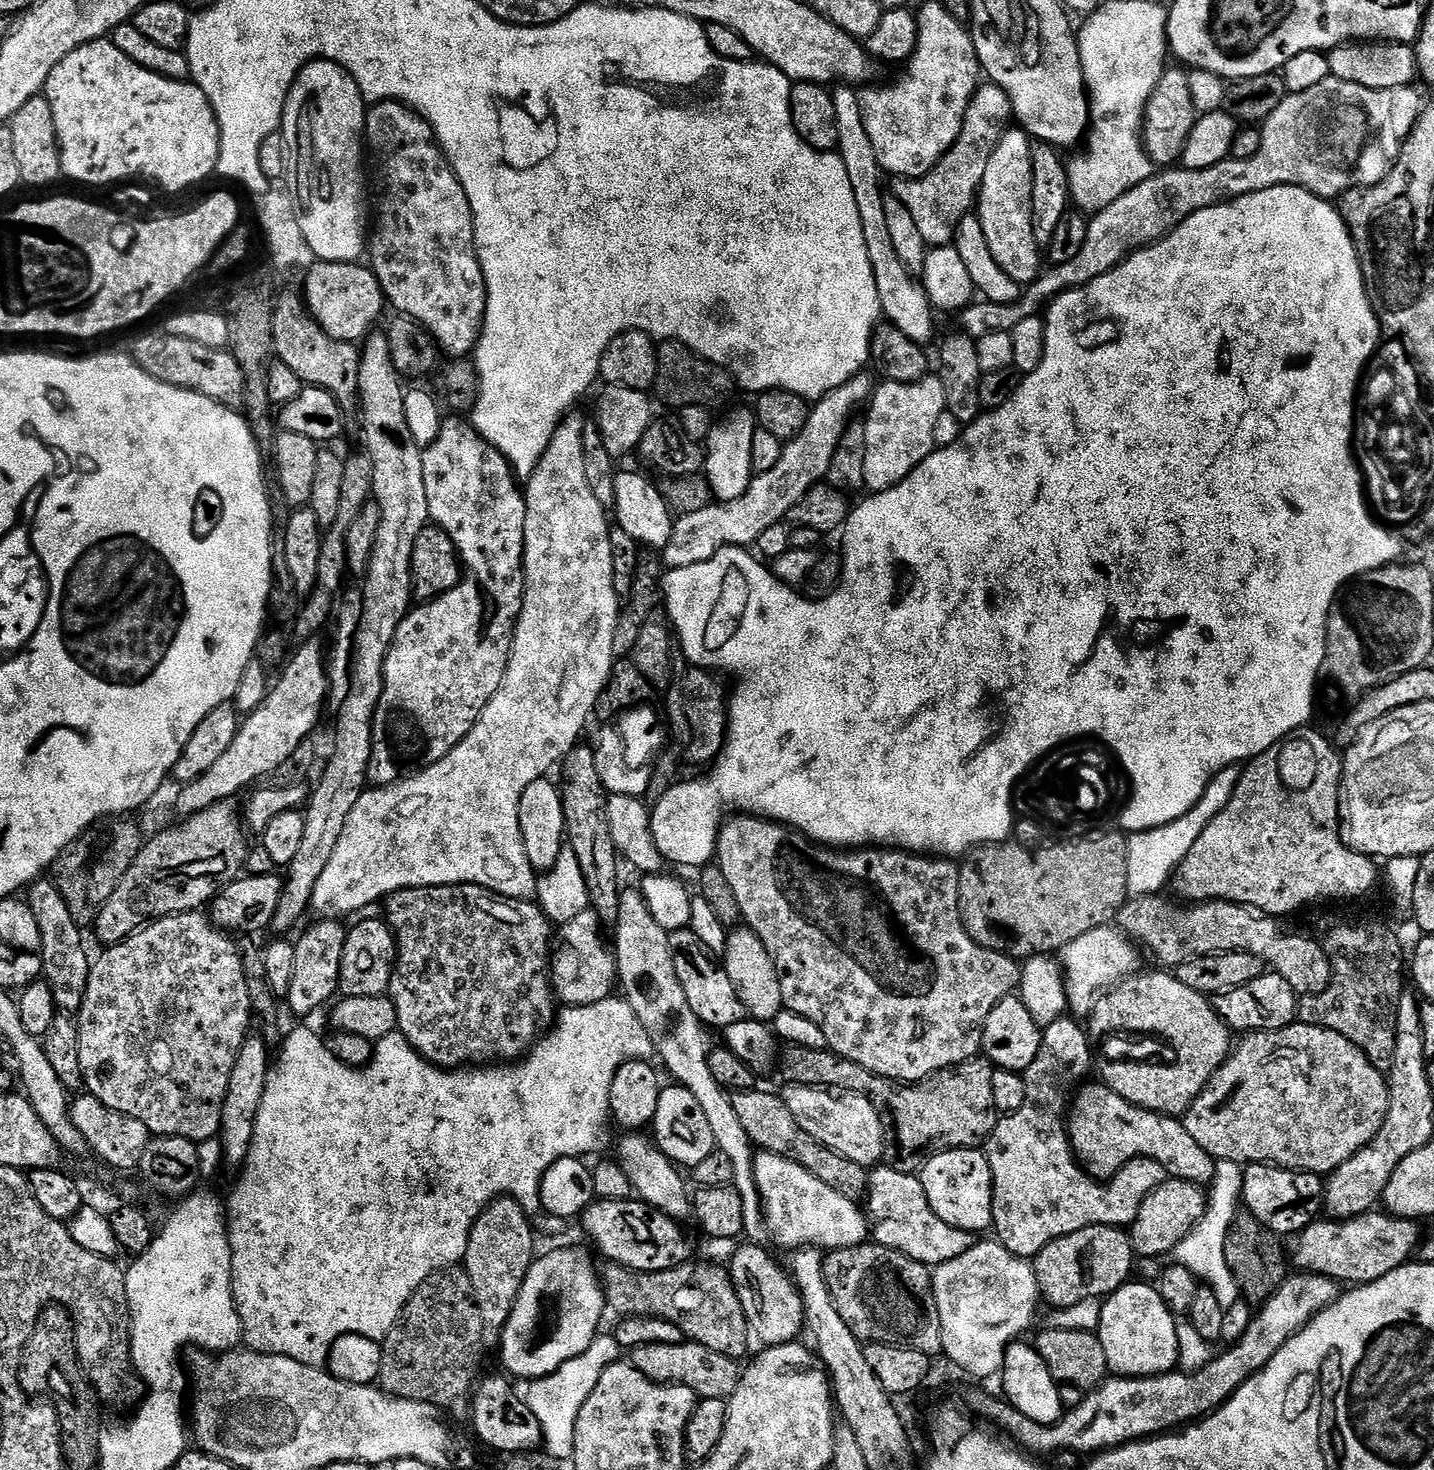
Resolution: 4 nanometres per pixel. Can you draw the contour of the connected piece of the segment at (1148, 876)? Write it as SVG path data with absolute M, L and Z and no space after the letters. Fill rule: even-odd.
M1237 767L1224 768L1222 771L1213 776L1208 784L1203 796L1199 802L1191 808L1182 818L1178 818L1174 822L1170 822L1161 828L1154 828L1150 832L1140 832L1139 836L1129 839L1126 844L1126 882L1128 883L1128 891L1133 897L1141 896L1156 896L1159 893L1159 888L1168 888L1170 881L1175 873L1176 868L1186 858L1186 854L1190 854L1190 847L1194 846L1198 838L1201 837L1202 831L1206 830L1206 826L1229 804L1233 790L1240 781L1241 771Z

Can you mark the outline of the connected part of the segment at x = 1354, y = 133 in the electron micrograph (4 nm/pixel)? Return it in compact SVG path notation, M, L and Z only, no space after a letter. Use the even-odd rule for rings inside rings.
M1327 78L1316 86L1311 86L1304 93L1285 95L1284 101L1263 121L1258 132L1258 147L1250 158L1245 160L1226 159L1214 166L1206 166L1206 170L1190 170L1183 166L1177 167L1177 172L1172 170L1157 171L1149 180L1134 186L1130 191L1124 192L1122 198L1118 198L1110 206L1106 206L1091 217L1088 224L1088 233L1084 236L1084 244L1079 245L1078 251L1072 257L1069 264L1053 267L1052 272L1045 271L1027 285L1021 299L1015 304L989 304L976 302L963 309L964 328L969 332L969 337L979 338L990 332L1011 333L1023 320L1035 317L1036 307L1047 305L1056 299L1061 292L1067 292L1070 288L1079 288L1088 284L1094 278L1098 278L1103 272L1115 268L1125 256L1152 244L1161 236L1177 228L1183 220L1193 216L1195 212L1201 212L1207 208L1213 208L1215 204L1231 202L1239 196L1249 196L1262 190L1270 190L1278 186L1294 186L1304 188L1307 192L1314 193L1321 198L1339 198L1345 192L1354 192L1358 188L1372 188L1378 182L1388 177L1396 159L1392 157L1392 140L1376 140L1376 124L1384 120L1380 116L1380 108L1384 104L1392 104L1392 108L1400 108L1400 100L1388 100L1388 96L1368 96L1368 89L1362 86L1352 85L1350 82Z

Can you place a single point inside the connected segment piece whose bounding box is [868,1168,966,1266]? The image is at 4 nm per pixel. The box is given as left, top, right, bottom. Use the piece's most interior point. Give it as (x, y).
(914, 1231)

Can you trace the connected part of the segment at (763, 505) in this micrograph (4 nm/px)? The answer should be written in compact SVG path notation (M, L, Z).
M861 374L852 376L845 384L827 392L821 400L815 401L808 413L808 421L797 436L783 445L778 462L770 471L755 475L738 499L727 501L725 504L709 504L704 509L682 518L684 532L672 532L660 556L663 565L670 570L686 569L711 560L713 554L726 545L755 545L764 531L781 523L809 489L827 477L828 467L841 447L840 439L844 436L844 427L847 426L852 411L860 403L863 405L873 391L874 380L867 374Z

